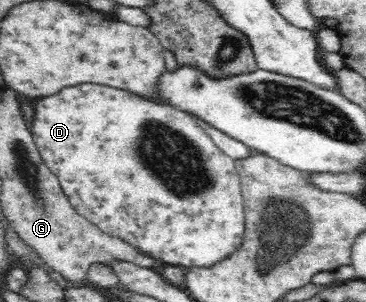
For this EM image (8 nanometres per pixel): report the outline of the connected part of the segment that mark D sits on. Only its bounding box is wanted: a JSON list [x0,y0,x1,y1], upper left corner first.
[32,83,243,268]

